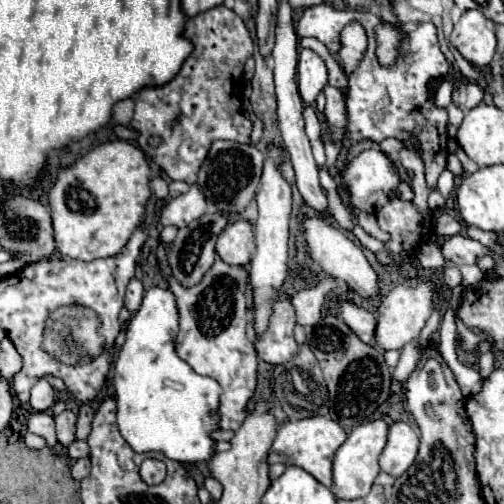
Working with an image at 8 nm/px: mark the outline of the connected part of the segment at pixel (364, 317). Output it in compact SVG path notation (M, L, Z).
M340 296L334 298L338 304L338 314L340 318L354 330L354 334L362 342L374 342L374 328L376 328L376 316L370 314L368 310L356 306L352 300L342 300Z

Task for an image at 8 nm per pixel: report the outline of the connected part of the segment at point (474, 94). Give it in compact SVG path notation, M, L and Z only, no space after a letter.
M476 82L460 84L452 94L452 102L464 112L474 108L474 106L478 106L482 102L482 98L484 98L484 90Z

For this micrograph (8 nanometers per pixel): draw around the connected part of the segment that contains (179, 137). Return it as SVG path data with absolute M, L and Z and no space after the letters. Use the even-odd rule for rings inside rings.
M216 6L212 10L206 10L198 14L196 18L186 20L184 24L184 38L192 42L194 50L184 60L180 72L162 86L146 86L140 92L136 92L134 98L134 118L130 122L130 128L138 132L138 144L172 180L182 180L186 184L196 182L196 174L200 164L204 162L208 148L214 140L236 140L236 142L250 142L252 122L244 118L240 108L240 88L242 88L242 68L244 62L252 56L252 38L244 26L244 20L236 16L226 6ZM150 136L162 136L162 144L158 148L152 148L148 144Z

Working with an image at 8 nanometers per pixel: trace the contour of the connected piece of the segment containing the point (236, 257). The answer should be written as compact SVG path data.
M238 220L228 224L216 242L216 254L230 266L246 266L254 250L252 224Z

